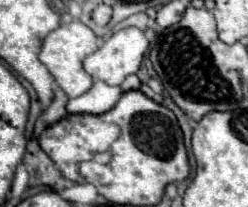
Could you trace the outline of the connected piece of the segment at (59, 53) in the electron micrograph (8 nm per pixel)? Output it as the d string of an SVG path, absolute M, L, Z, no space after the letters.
M72 21L72 23L62 23L58 29L54 29L42 43L42 51L40 51L40 61L48 67L50 75L56 79L58 87L68 95L68 97L78 97L82 93L86 93L92 85L94 79L84 71L82 61L94 53L98 49L98 37L94 35L94 31L84 25L82 21Z

